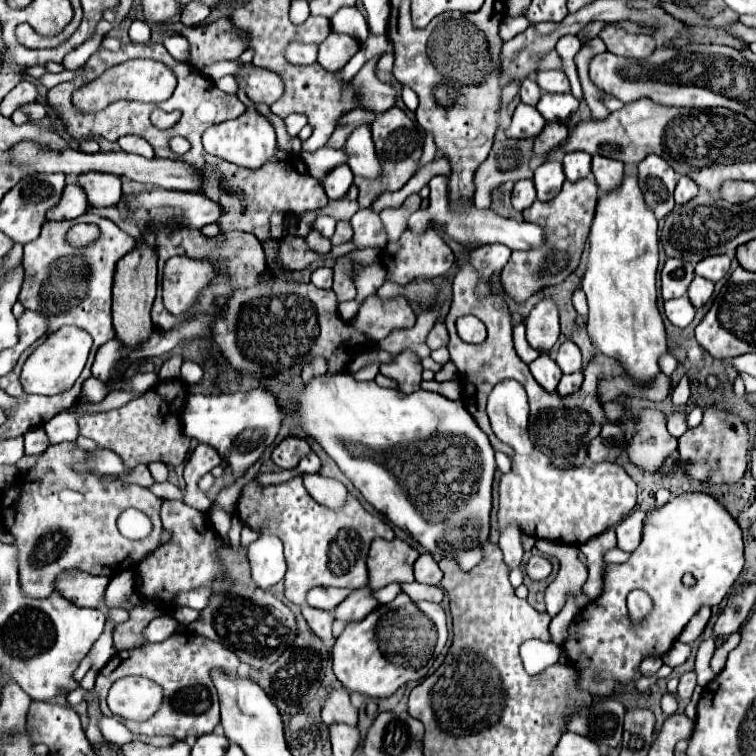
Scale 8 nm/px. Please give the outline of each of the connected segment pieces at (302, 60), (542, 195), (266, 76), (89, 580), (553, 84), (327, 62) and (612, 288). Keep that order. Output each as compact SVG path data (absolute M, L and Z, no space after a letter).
M291 43L285 51L287 61L295 65L309 65L317 61L317 45L303 45L303 43Z
M547 159L545 163L541 163L535 169L533 181L535 181L537 199L541 199L541 201L553 199L561 191L561 185L565 181L565 173L563 173L561 161Z
M241 65L241 73L235 75L239 89L247 93L247 97L255 103L273 105L283 95L283 81L279 75L267 69L259 69L255 65Z
M69 571L57 579L55 591L59 591L65 599L75 603L77 607L95 609L105 593L107 583L109 583L107 577L97 577L97 575L89 575L81 571Z
M561 69L551 71L539 71L537 73L537 85L547 93L569 93L569 79Z
M331 31L331 35L319 45L319 63L329 71L343 69L345 61L349 61L359 51L359 43L349 37Z
M625 177L621 187L597 203L589 233L589 263L583 275L583 291L589 301L587 333L597 353L619 361L625 375L637 383L657 377L659 357L667 353L667 337L657 309L657 219L645 205L637 177Z

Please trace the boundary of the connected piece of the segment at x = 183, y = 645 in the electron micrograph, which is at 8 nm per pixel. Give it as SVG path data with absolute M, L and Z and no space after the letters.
M177 633L177 635L171 635L169 639L161 641L161 643L147 643L143 647L137 647L137 649L131 649L131 651L119 651L97 675L97 683L95 683L95 689L99 693L99 705L101 705L101 713L103 715L109 715L111 717L111 711L107 709L107 703L105 703L105 697L107 697L107 691L109 687L121 679L121 677L127 677L127 675L141 675L141 677L147 677L155 683L159 683L163 687L163 693L165 693L165 701L163 701L163 707L161 711L151 717L147 723L137 723L137 721L127 721L127 719L121 719L119 721L131 731L131 733L137 733L137 735L167 735L167 737L175 737L175 739L185 739L187 735L195 735L195 737L201 737L205 733L211 733L215 729L215 725L219 723L219 699L217 699L217 689L209 677L209 671L213 667L223 667L223 669L237 669L239 667L239 659L229 651L225 649L223 645L217 645L217 641L209 641L207 637L201 637L201 635L193 635L193 633Z

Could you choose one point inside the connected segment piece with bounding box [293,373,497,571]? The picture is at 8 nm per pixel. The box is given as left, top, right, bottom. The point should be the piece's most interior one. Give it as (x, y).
(420, 459)

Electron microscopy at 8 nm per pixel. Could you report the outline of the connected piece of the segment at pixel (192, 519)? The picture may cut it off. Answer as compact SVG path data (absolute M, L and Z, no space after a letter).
M163 501L161 507L161 521L167 531L173 533L167 545L161 545L139 563L135 573L135 589L145 601L173 601L173 597L181 591L197 589L211 585L217 577L223 575L223 565L215 557L215 549L221 545L219 535L207 523L205 515L183 501Z

